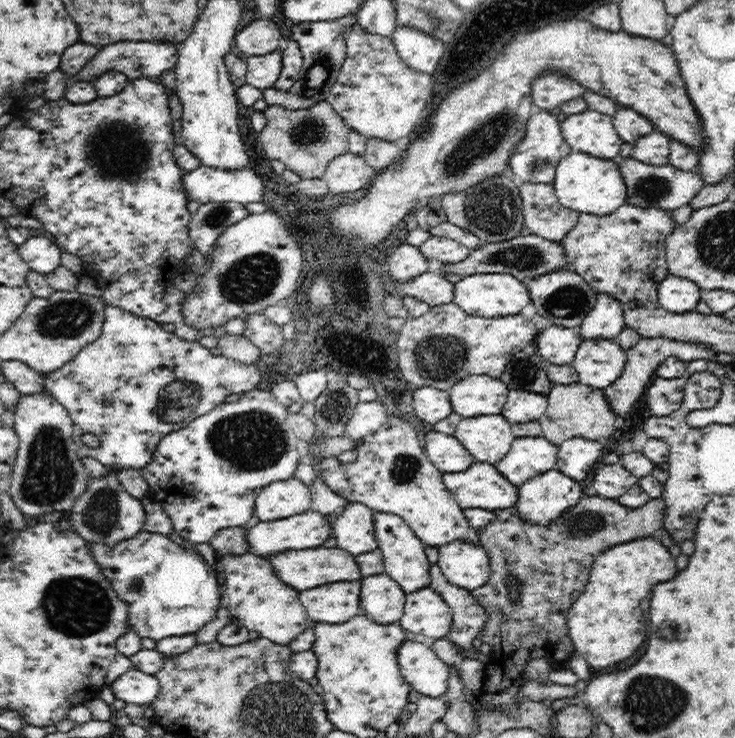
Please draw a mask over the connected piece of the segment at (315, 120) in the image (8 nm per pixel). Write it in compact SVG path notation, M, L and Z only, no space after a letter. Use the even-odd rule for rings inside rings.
M328 101L316 102L304 110L286 110L285 106L267 105L264 113L267 123L259 141L270 160L280 160L285 168L302 179L322 179L328 163L337 156L349 153L348 138L353 130L332 108Z

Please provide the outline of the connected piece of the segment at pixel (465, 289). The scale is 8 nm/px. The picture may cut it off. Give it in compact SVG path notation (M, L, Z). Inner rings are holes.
M471 274L454 284L453 301L470 316L496 318L520 313L526 304L530 304L531 296L523 282L511 274Z

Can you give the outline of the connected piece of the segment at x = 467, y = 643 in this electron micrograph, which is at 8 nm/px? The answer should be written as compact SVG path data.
M430 564L430 580L429 587L442 595L453 615L452 627L443 638L478 653L472 648L472 640L486 626L488 613L485 608L470 596L469 590L450 584L438 564Z

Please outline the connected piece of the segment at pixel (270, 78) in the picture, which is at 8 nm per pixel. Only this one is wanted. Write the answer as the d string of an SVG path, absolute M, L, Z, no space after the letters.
M281 49L268 54L248 56L246 58L246 83L261 91L264 88L270 88L280 77L282 62Z

